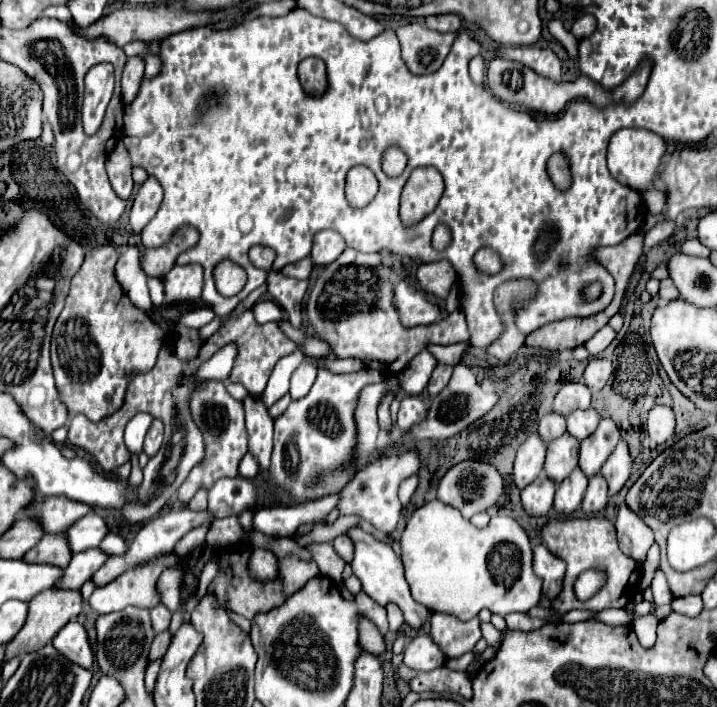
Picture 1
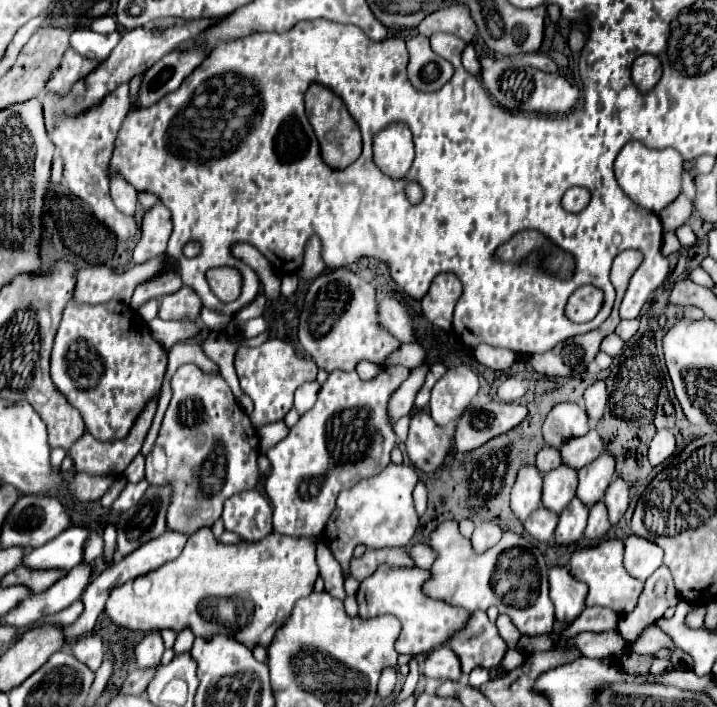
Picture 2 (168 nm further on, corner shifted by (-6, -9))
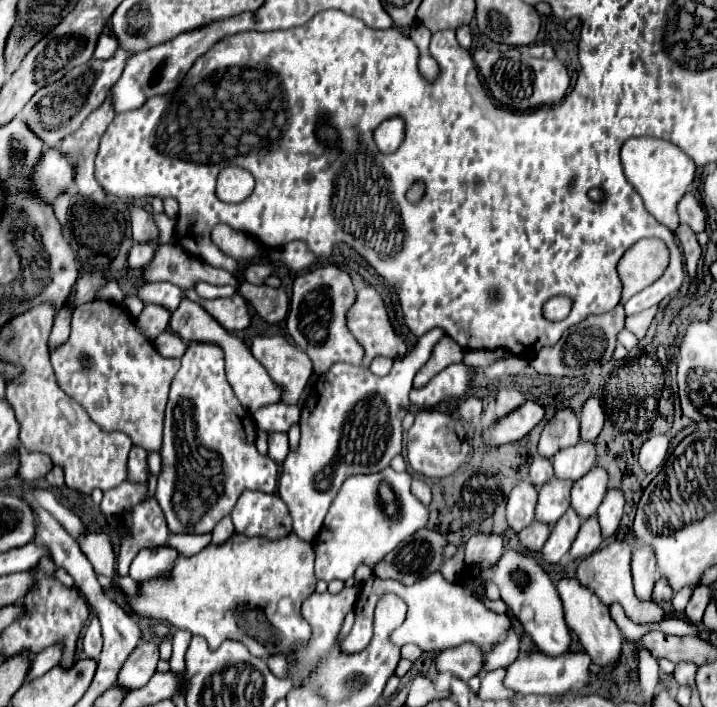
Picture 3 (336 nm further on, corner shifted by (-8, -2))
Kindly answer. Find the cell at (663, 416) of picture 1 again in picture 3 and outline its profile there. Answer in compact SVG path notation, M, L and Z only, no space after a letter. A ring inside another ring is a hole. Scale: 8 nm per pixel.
M654 435L642 443L640 453L638 453L638 463L646 473L652 473L664 463L666 453L668 453L668 443L670 439L666 435Z

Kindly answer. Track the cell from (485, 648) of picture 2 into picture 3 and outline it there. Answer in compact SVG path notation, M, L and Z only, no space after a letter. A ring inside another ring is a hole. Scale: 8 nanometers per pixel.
M512 627L512 631L508 631L508 635L504 639L500 639L500 643L496 643L490 651L484 653L484 671L492 671L492 669L500 669L500 667L510 667L520 653L520 635L518 631Z

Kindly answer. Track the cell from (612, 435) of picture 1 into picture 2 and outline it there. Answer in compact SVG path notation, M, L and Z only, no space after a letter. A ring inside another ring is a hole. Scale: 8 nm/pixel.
M602 452L594 462L586 464L580 472L578 472L578 490L576 490L576 496L592 506L594 502L602 500L608 484L612 482L616 474L616 460L610 452Z

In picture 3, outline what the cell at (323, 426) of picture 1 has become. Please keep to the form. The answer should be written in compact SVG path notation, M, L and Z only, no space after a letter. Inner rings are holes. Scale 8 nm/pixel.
M432 329L428 331L422 339L418 339L416 347L406 353L406 357L394 359L392 371L384 377L372 375L364 367L354 367L348 363L336 363L328 369L328 373L322 373L314 387L310 389L304 407L302 407L302 417L300 417L300 447L298 451L290 451L282 465L280 481L278 481L278 495L290 509L292 521L294 521L294 533L304 539L312 541L320 527L322 521L328 513L328 507L332 499L338 495L344 479L358 475L358 473L378 473L390 465L390 461L400 455L402 449L402 419L408 413L410 399L408 393L412 389L412 379L420 371L420 367L430 359L432 347L442 339L442 329Z

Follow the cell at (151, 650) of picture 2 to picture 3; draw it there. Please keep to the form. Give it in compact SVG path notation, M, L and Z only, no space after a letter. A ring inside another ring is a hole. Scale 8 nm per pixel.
M140 643L132 655L126 659L126 663L120 669L120 675L116 679L116 687L122 687L122 691L132 691L132 689L140 689L148 683L148 679L154 675L156 671L156 663L158 663L158 647L154 643Z

